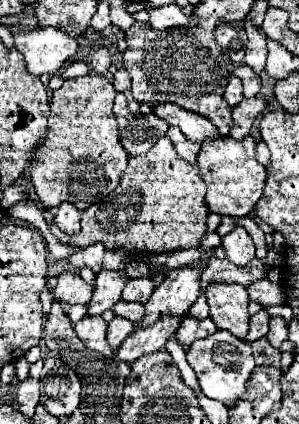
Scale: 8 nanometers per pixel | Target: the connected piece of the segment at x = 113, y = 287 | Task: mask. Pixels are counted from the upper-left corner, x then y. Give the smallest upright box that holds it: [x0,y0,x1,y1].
[88,270,128,316]

